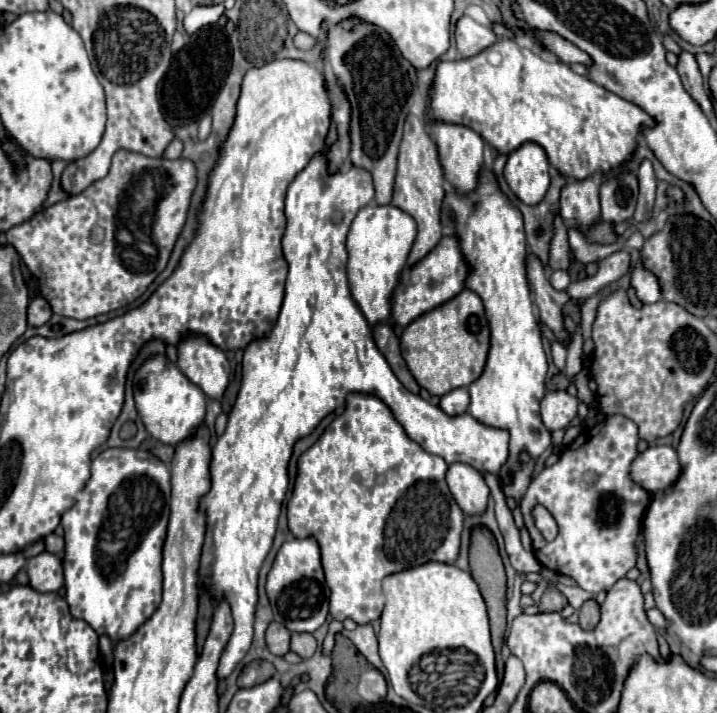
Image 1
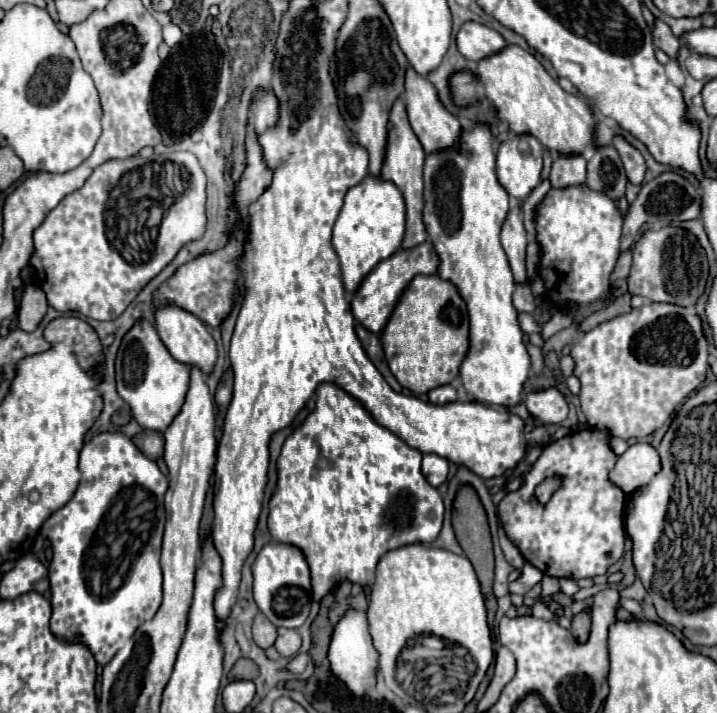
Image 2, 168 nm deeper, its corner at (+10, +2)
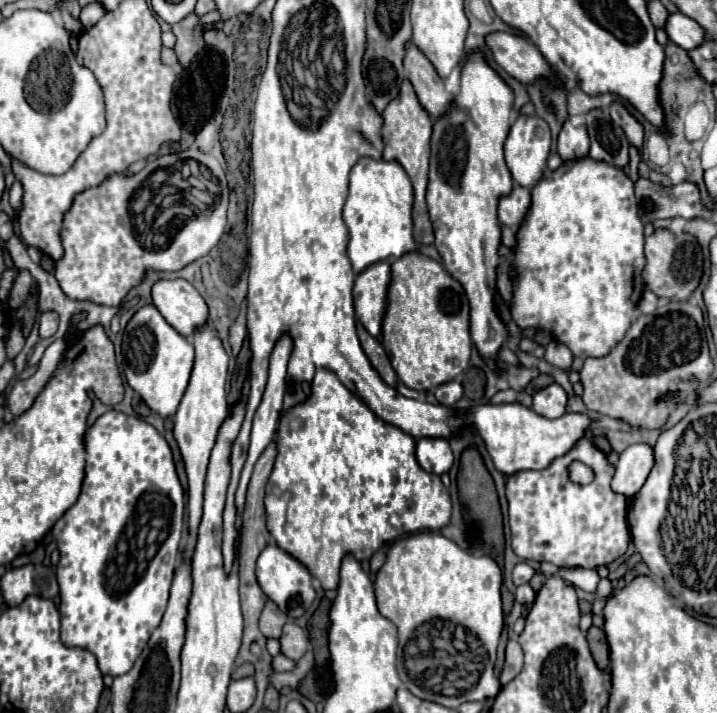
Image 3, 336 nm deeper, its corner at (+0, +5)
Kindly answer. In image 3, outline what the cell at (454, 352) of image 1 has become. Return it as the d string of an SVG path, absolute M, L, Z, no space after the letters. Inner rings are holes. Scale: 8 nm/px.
M407 253L393 263L393 277L389 285L389 307L383 319L383 347L399 379L417 391L429 391L441 383L453 381L461 375L471 357L469 337L469 301L459 281L455 281L441 263L423 253Z

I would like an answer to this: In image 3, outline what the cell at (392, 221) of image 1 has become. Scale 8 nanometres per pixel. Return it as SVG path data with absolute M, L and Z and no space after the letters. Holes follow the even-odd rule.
M363 157L349 175L349 197L343 207L343 221L349 229L347 253L353 271L361 273L377 261L393 257L393 253L417 251L411 223L413 187L405 169L395 161L375 161Z

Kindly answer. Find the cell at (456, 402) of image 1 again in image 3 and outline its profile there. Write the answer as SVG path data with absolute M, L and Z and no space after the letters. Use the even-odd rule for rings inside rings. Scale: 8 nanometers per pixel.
M449 381L435 389L435 399L441 405L455 405L461 397L463 397L463 387L459 381Z

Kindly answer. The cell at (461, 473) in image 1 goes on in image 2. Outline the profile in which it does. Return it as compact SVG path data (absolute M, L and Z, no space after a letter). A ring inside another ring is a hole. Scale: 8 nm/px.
M423 454L423 460L421 460L421 472L423 476L427 478L429 484L433 486L439 486L447 480L447 474L449 474L449 462L437 454Z

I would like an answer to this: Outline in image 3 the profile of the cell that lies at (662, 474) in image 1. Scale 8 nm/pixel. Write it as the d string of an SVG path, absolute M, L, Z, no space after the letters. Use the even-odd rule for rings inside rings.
M645 443L627 447L615 465L615 475L611 481L613 491L631 499L643 487L653 465L655 465L653 447Z

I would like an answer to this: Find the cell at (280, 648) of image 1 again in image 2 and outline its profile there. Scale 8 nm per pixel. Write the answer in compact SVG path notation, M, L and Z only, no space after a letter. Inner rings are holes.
M257 614L253 620L253 640L259 648L269 648L273 646L277 638L277 628L273 624L269 624L269 620L265 618L265 614Z

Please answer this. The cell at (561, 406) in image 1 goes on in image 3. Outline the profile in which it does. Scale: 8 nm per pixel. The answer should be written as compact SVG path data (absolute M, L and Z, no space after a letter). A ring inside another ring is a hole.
M553 383L533 395L533 411L543 417L549 417L549 419L561 417L565 413L565 407L567 407L567 393L557 383Z

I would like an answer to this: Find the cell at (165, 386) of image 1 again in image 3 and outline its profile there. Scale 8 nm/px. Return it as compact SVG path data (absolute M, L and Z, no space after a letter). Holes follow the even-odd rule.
M155 305L141 307L129 321L123 335L123 373L133 391L141 395L151 411L159 417L173 417L179 401L187 389L187 381L193 369L193 345L181 337L155 309Z

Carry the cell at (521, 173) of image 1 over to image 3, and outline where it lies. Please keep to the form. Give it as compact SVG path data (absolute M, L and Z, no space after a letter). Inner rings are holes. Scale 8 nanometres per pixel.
M519 115L505 141L505 161L517 185L533 189L547 171L551 133L541 117Z

